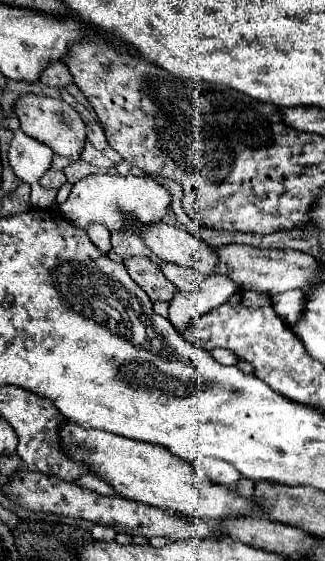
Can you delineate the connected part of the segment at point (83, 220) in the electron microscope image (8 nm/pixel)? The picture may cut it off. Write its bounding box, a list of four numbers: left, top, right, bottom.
[59,174,171,232]

